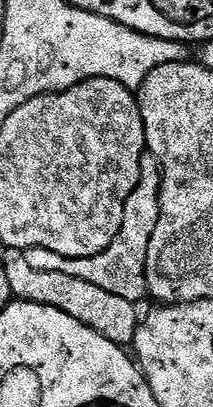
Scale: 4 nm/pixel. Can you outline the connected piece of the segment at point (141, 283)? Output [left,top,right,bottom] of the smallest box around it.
[24,156,161,304]

